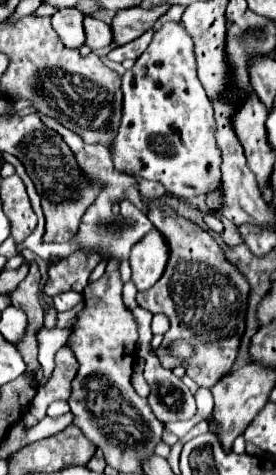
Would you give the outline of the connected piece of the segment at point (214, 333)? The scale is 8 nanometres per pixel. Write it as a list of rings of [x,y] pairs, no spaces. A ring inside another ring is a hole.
[[[142,181],[140,183],[140,193],[144,199],[148,199],[150,203],[150,211],[148,211],[148,219],[154,223],[154,227],[162,233],[162,237],[166,239],[166,245],[170,247],[170,259],[166,265],[166,271],[162,273],[162,279],[158,279],[158,283],[154,287],[150,287],[148,291],[142,291],[136,295],[136,301],[140,307],[148,309],[150,313],[164,313],[170,319],[170,329],[164,335],[162,345],[158,347],[158,355],[160,355],[160,363],[166,369],[174,369],[176,365],[186,367],[186,375],[192,377],[200,387],[212,387],[214,383],[218,383],[218,379],[222,375],[226,375],[234,363],[236,351],[238,351],[238,343],[240,337],[244,333],[244,325],[246,325],[246,303],[248,303],[248,283],[244,279],[242,273],[238,273],[224,257],[222,249],[218,247],[218,243],[210,237],[210,233],[202,231],[196,223],[192,223],[190,219],[180,217],[174,209],[170,209],[166,203],[160,201],[150,201],[150,199],[160,199],[164,197],[166,189],[160,183],[154,181]],[[174,339],[186,339],[194,345],[194,355],[186,361],[180,361],[176,357],[168,357],[166,353],[166,345],[172,343]]]

